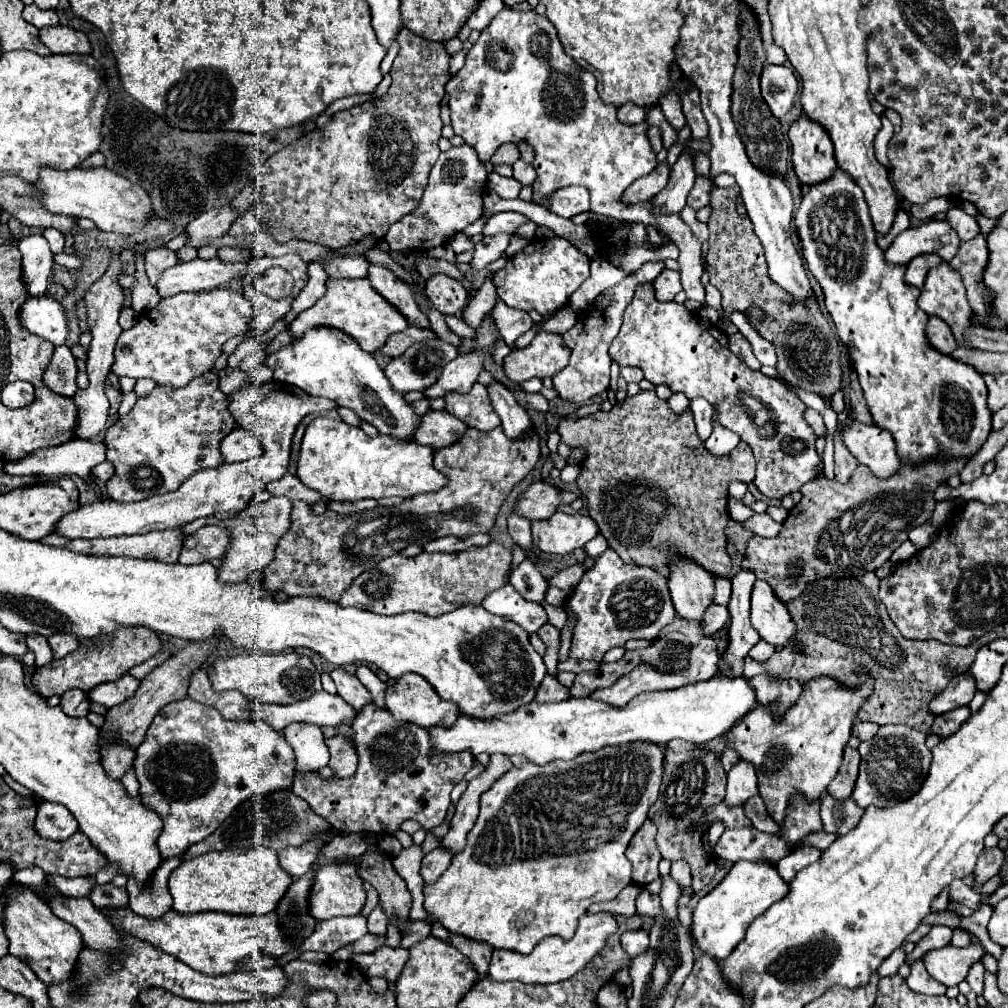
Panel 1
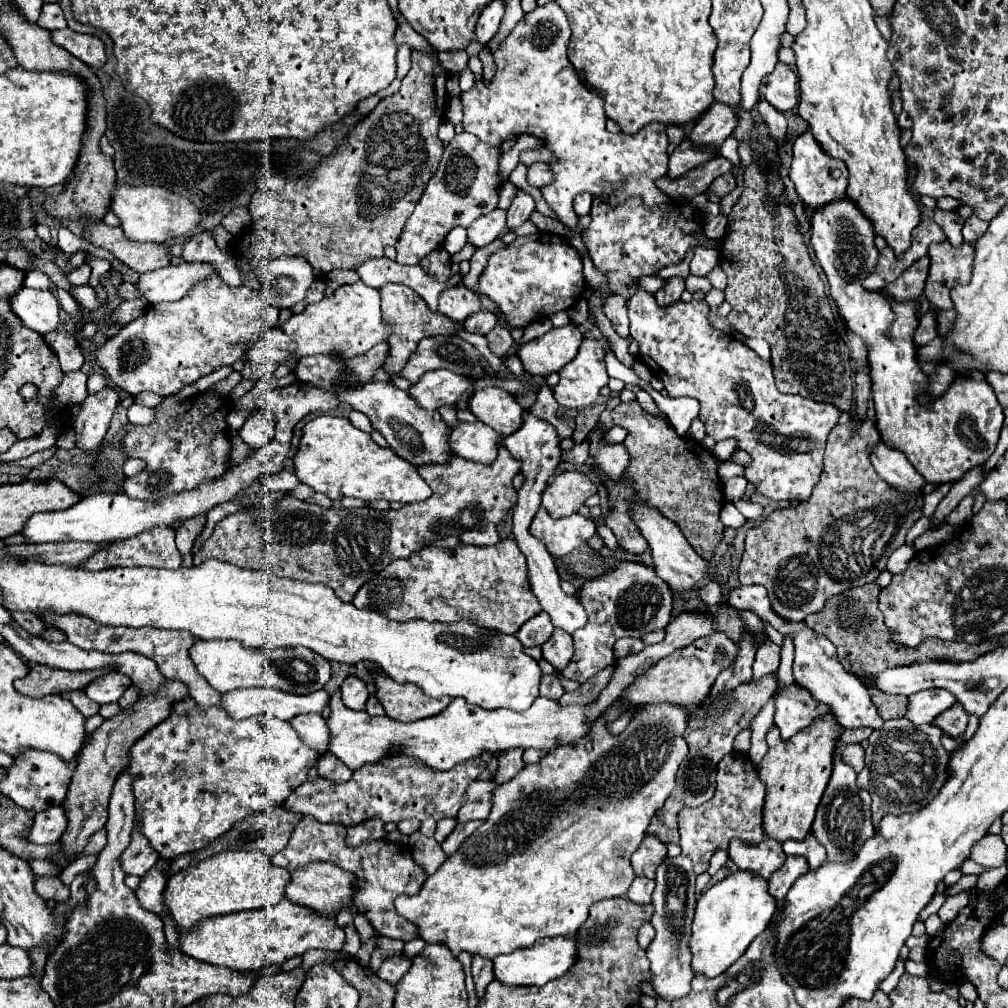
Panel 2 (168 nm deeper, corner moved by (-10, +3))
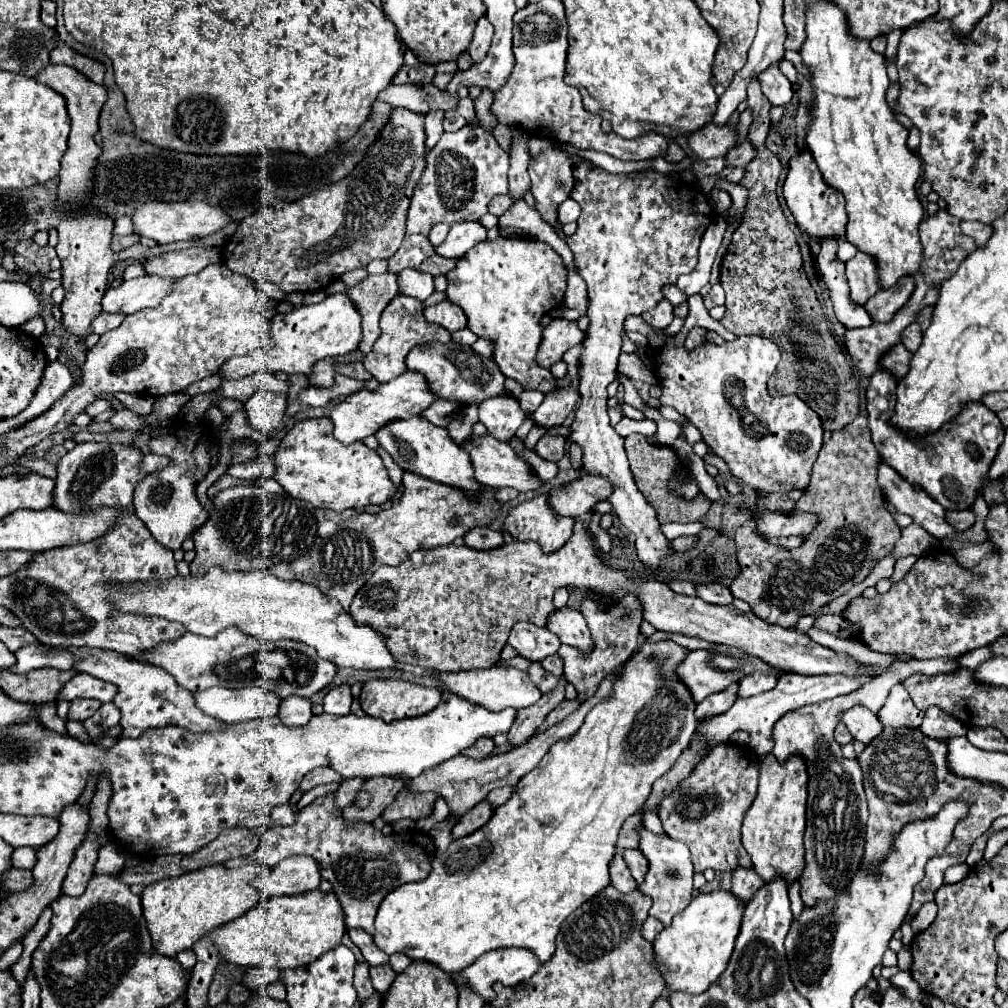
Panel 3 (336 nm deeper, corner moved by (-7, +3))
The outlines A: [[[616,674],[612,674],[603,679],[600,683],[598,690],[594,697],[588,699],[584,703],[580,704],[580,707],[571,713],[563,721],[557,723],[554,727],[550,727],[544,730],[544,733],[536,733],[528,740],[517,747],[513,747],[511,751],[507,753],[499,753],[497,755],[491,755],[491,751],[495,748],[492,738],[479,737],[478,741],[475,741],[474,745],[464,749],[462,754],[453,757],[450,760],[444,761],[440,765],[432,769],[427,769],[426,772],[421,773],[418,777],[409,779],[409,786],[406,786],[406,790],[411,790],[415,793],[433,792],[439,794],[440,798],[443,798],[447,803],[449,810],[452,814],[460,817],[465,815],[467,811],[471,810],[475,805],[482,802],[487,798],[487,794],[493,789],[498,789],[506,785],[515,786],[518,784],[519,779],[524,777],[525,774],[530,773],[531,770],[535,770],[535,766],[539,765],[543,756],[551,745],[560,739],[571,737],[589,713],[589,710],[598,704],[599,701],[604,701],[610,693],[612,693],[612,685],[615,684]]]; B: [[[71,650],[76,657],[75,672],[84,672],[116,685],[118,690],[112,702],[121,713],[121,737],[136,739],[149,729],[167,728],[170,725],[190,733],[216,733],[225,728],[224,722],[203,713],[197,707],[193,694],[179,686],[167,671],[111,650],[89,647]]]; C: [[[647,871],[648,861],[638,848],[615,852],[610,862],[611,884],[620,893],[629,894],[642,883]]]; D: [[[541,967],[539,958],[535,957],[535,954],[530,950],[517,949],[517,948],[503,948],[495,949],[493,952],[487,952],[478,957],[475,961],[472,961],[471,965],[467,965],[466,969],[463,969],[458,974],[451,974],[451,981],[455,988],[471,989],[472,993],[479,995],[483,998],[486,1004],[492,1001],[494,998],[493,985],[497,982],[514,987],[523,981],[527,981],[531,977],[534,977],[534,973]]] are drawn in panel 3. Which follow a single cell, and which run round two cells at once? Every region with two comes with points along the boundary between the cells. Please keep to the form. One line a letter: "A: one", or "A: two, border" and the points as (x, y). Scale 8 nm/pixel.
A: two, border (461, 754), (473, 758), (483, 758), (490, 755)
B: one
C: two, border (621, 851), (621, 857), (637, 886)
D: one

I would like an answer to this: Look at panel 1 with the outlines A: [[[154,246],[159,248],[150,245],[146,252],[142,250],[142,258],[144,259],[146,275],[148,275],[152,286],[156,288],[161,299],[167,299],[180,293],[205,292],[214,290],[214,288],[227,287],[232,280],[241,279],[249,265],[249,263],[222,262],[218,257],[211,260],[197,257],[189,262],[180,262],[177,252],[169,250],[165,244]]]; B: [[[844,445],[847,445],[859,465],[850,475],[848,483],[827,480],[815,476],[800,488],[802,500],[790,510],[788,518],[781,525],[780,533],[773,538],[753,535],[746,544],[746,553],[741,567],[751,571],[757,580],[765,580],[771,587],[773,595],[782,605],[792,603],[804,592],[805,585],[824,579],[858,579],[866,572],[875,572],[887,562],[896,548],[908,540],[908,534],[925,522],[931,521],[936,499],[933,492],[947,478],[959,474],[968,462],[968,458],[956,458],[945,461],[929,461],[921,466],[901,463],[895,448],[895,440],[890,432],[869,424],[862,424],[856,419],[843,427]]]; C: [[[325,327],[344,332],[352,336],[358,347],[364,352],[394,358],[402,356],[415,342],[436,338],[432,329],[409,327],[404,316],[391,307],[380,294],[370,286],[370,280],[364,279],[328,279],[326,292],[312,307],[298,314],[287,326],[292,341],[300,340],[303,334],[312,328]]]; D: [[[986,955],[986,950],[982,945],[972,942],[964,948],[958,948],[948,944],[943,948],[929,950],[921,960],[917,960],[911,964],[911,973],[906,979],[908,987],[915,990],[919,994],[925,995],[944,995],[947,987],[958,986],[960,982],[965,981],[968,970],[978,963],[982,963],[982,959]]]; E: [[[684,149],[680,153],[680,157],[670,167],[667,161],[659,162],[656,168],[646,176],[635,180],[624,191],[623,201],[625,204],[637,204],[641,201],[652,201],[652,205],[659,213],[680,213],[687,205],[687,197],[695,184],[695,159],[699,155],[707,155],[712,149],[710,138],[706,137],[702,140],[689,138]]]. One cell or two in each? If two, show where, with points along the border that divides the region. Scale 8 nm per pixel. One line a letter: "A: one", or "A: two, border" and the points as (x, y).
A: two, border (180, 262), (164, 269), (157, 277), (155, 287)
B: two, border (901, 463), (899, 470), (887, 478), (877, 478), (865, 466), (859, 465)
C: two, border (409, 327), (392, 334), (374, 354)
D: two, border (921, 958), (924, 970), (946, 987)
E: two, border (671, 167), (669, 178), (664, 187), (650, 200)

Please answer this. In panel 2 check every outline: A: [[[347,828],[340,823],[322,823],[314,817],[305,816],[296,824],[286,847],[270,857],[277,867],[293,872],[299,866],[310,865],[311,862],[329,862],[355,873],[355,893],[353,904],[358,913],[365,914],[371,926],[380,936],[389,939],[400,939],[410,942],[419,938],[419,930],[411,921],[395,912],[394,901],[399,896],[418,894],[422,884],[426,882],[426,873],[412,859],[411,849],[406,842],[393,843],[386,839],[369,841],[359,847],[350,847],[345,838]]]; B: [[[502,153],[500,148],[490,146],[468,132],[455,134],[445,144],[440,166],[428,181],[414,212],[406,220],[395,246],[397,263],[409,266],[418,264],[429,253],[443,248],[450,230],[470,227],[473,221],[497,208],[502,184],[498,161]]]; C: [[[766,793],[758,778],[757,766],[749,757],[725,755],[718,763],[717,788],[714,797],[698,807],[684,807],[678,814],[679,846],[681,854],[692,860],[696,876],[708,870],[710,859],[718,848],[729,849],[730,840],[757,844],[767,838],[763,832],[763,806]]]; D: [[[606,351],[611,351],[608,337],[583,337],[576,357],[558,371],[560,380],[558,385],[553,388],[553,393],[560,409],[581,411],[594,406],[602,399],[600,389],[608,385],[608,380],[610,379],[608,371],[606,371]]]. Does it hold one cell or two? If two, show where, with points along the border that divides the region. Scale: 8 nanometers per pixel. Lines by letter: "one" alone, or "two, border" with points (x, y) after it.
A: one
B: one
C: one
D: one

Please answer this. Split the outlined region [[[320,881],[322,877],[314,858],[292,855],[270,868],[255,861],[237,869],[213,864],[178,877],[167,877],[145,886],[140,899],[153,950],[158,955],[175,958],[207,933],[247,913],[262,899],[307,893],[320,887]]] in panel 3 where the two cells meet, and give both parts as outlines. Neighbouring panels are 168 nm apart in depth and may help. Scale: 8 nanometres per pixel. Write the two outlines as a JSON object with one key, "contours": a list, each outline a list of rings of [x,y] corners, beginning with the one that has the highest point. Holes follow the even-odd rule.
{"contours":[[[[292,855],[279,861],[278,865],[266,868],[262,875],[251,881],[264,898],[299,895],[317,889],[322,881],[314,858],[307,855]]],[[[255,861],[237,869],[213,864],[145,886],[140,896],[141,907],[155,953],[175,958],[179,952],[191,949],[207,933],[230,923],[258,905],[264,896],[250,883],[265,871],[266,867]]]]}

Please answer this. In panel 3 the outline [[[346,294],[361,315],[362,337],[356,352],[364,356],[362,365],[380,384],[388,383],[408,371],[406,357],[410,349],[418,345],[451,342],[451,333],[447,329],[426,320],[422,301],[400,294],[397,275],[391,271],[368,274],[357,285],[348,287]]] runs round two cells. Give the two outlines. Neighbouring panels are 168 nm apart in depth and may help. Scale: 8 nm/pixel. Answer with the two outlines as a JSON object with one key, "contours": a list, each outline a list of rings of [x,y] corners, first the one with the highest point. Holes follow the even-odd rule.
{"contours":[[[[391,271],[379,275],[368,274],[357,285],[348,287],[346,294],[361,315],[362,337],[356,352],[359,356],[367,356],[381,334],[381,314],[391,300],[400,294],[397,275]]],[[[398,294],[385,307],[380,318],[380,330],[379,338],[373,344],[370,353],[364,356],[364,360],[362,360],[362,365],[364,365],[366,371],[380,384],[388,383],[388,381],[392,381],[392,379],[396,379],[396,377],[400,377],[402,373],[408,371],[406,357],[410,349],[418,345],[451,342],[451,333],[447,332],[447,329],[426,320],[422,301],[402,294]]]]}

